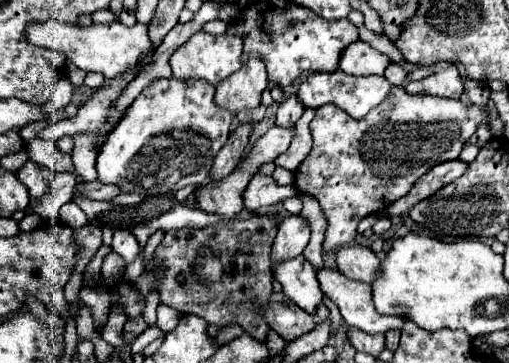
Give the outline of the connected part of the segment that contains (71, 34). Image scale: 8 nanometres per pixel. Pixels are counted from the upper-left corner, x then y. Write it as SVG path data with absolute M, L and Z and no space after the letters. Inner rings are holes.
M50 19L46 23L32 23L26 29L26 35L30 43L48 47L52 51L62 51L68 61L72 61L76 67L84 71L96 71L102 73L106 79L116 79L124 73L142 73L146 65L152 63L156 55L156 47L150 41L148 25L136 23L134 27L126 27L120 21L112 21L110 25L90 25L90 27L74 27L58 23L56 19Z

